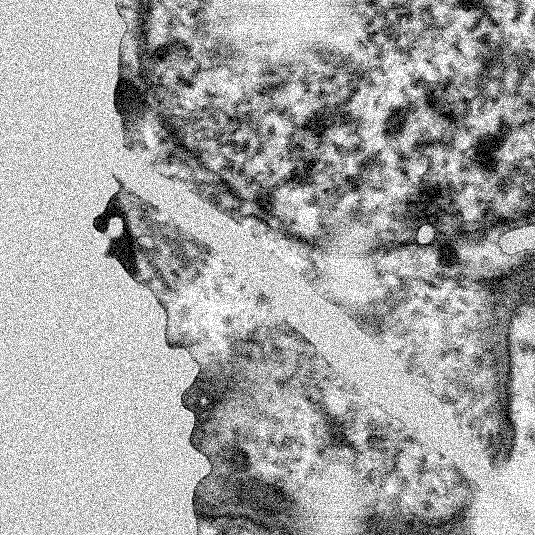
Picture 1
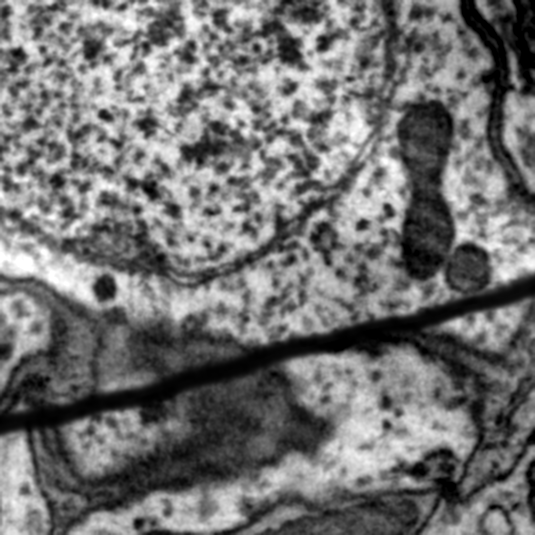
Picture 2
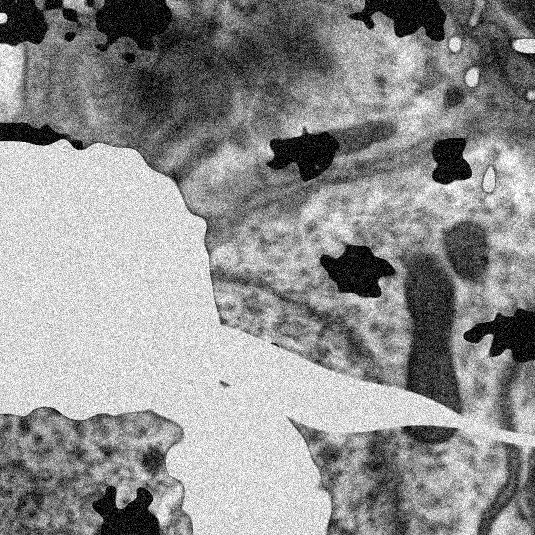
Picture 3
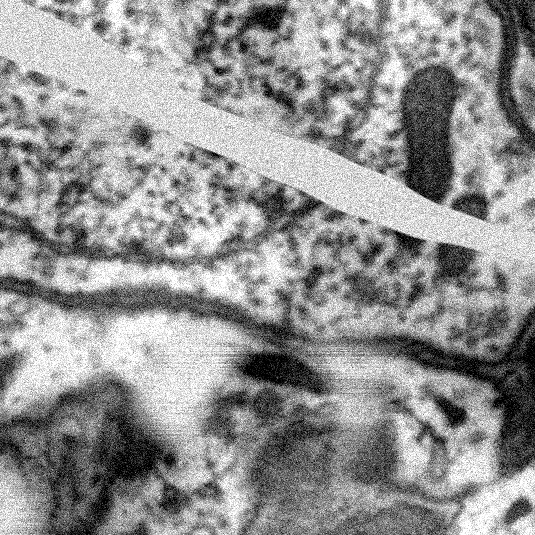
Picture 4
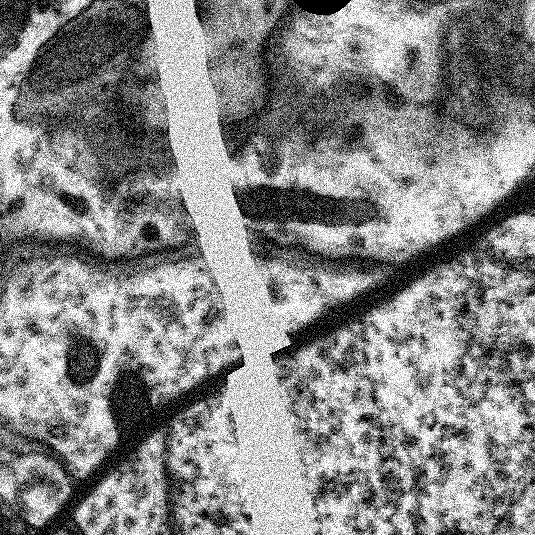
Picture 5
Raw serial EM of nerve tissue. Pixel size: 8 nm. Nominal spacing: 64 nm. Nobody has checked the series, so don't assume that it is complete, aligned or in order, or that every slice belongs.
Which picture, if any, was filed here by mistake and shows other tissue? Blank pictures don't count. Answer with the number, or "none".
none

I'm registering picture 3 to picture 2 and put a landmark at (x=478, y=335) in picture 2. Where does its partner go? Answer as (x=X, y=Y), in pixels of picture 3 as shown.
(x=479, y=135)

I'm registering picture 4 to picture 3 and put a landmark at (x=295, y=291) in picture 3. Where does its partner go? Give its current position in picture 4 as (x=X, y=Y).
(x=281, y=243)

